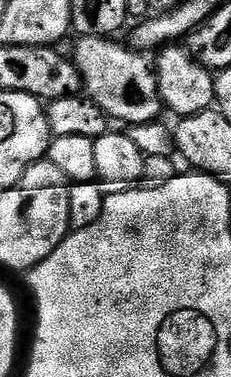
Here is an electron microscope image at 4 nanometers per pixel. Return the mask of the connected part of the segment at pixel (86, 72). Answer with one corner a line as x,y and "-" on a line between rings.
81,36
79,40
74,52
76,69
84,81
87,96
105,115
113,122
128,121
129,126
155,121
161,116
160,78
143,52
132,47
123,49
106,37

